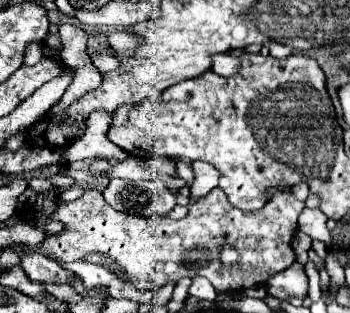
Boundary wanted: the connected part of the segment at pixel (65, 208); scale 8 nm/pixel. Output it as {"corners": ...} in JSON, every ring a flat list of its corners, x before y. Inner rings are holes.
{"corners":[[92,188,74,202,58,204,54,218,64,222,64,232,46,236,46,240,32,250,54,256,60,262,80,260,88,252,102,252,120,264,126,272,126,282,134,284,138,290,158,290,168,282,202,274,212,282,216,292,228,292,234,288,232,274,244,274,244,288,252,288,262,286,268,276,294,264,292,238,298,230,298,216,306,208,304,202,298,202,290,194,276,194,266,208,242,212,240,208,232,208,226,200,226,194,214,188,208,196,190,204,190,212,184,220,170,220,164,216,144,218,116,212,104,200,102,192],[224,244,238,248,240,258,234,264,220,262]]}

